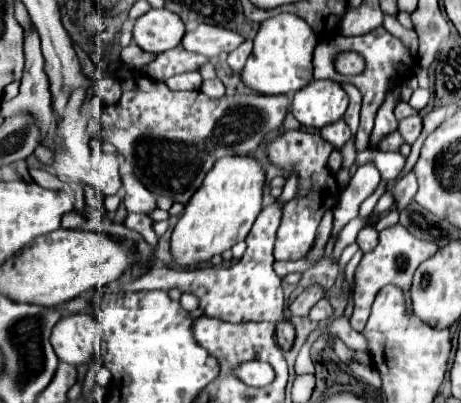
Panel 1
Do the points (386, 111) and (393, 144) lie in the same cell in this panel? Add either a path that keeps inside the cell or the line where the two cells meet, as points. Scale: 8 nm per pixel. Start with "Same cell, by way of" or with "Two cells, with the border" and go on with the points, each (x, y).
Two cells, with the border (379, 138), (384, 138), (391, 132), (397, 131)

